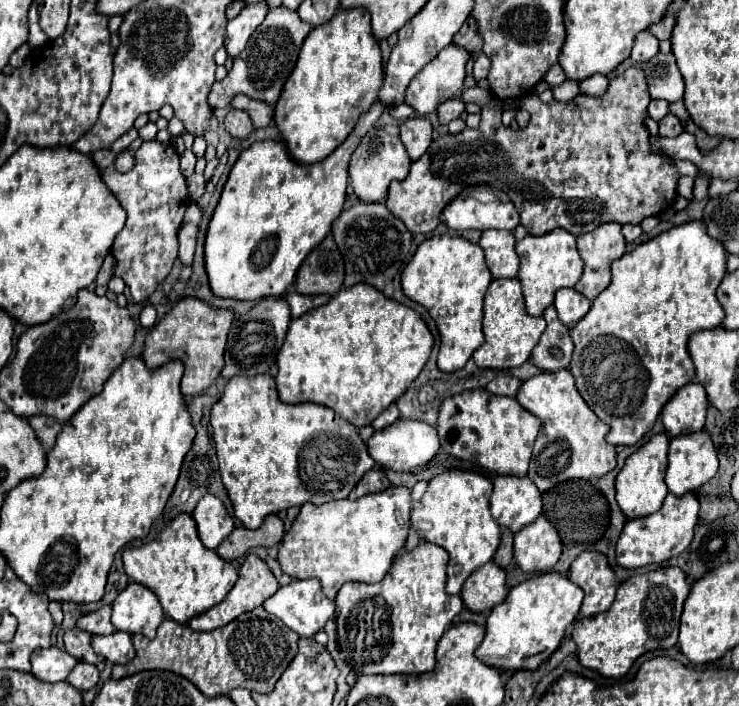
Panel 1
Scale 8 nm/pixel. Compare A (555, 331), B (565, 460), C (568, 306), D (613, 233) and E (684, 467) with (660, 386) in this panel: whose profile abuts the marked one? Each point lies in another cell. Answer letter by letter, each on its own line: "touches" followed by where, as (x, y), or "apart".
A: touches (572, 349)
B: touches (591, 408)
C: touches (583, 316)
D: touches (611, 274)
E: apart

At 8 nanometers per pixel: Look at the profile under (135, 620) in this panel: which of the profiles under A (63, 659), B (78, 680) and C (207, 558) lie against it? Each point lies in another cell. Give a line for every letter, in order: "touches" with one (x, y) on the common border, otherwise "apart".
A: apart
B: apart
C: touches (152, 592)

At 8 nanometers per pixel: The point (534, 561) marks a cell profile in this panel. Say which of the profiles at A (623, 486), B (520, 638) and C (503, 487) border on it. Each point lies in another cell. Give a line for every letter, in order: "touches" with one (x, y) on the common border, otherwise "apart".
A: apart
B: touches (542, 571)
C: touches (529, 524)

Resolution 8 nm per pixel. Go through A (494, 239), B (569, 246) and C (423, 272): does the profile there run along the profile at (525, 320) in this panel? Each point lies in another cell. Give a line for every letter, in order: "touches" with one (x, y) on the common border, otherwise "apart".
A: touches (505, 277)
B: touches (524, 301)
C: touches (482, 318)

